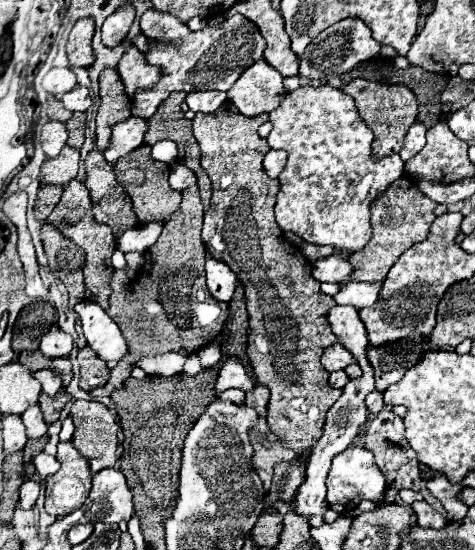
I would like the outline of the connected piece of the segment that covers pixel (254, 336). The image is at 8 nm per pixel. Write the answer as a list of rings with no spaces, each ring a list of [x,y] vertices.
[[[228,100],[222,104],[218,112],[212,114],[196,114],[194,124],[194,138],[202,150],[202,168],[208,172],[212,180],[212,202],[210,210],[204,214],[204,228],[202,240],[210,252],[210,256],[224,260],[238,280],[246,288],[246,308],[250,314],[250,336],[248,336],[248,358],[254,368],[258,384],[264,384],[270,390],[268,402],[268,426],[270,432],[278,436],[284,448],[290,448],[298,454],[296,460],[308,462],[312,452],[312,444],[320,440],[324,430],[324,418],[330,406],[340,398],[342,390],[336,390],[328,384],[330,372],[322,368],[320,358],[324,348],[336,342],[336,336],[328,324],[328,312],[336,306],[332,296],[322,294],[320,282],[312,276],[312,266],[294,244],[284,240],[282,230],[274,220],[274,202],[280,190],[278,180],[266,176],[262,168],[262,158],[270,150],[268,142],[258,136],[258,126],[268,120],[268,114],[260,114],[248,118],[236,110]]]

